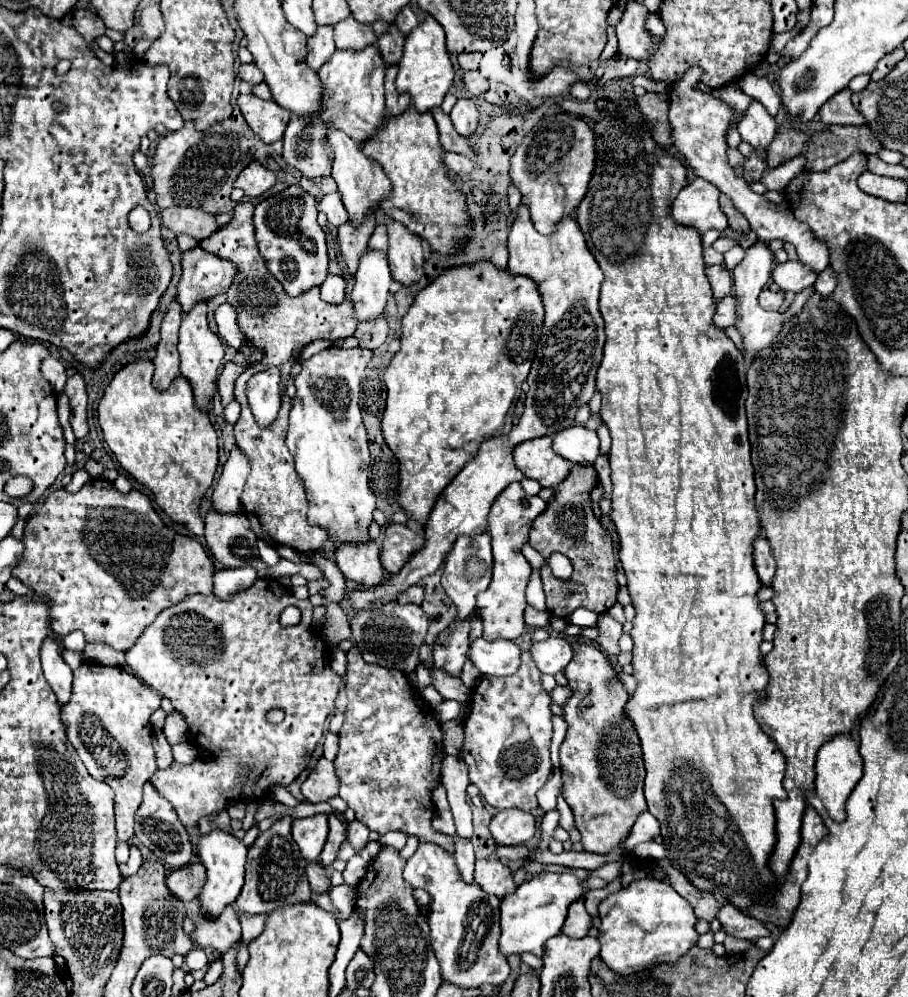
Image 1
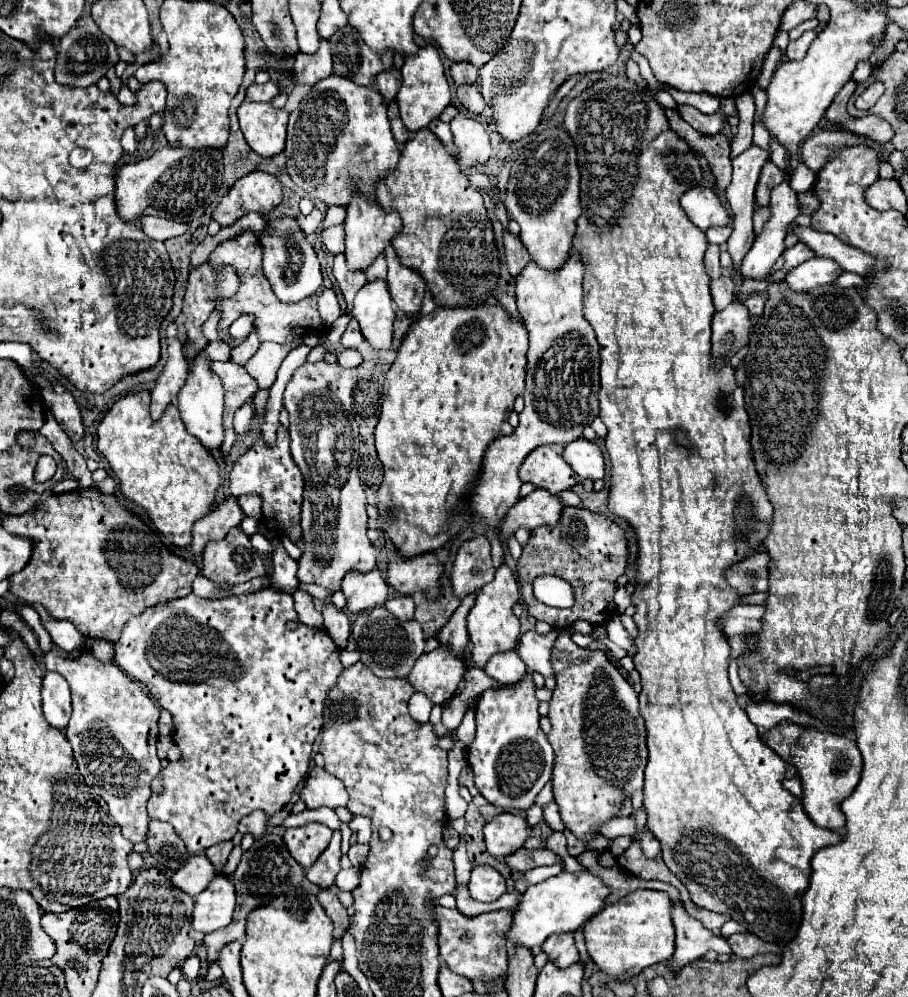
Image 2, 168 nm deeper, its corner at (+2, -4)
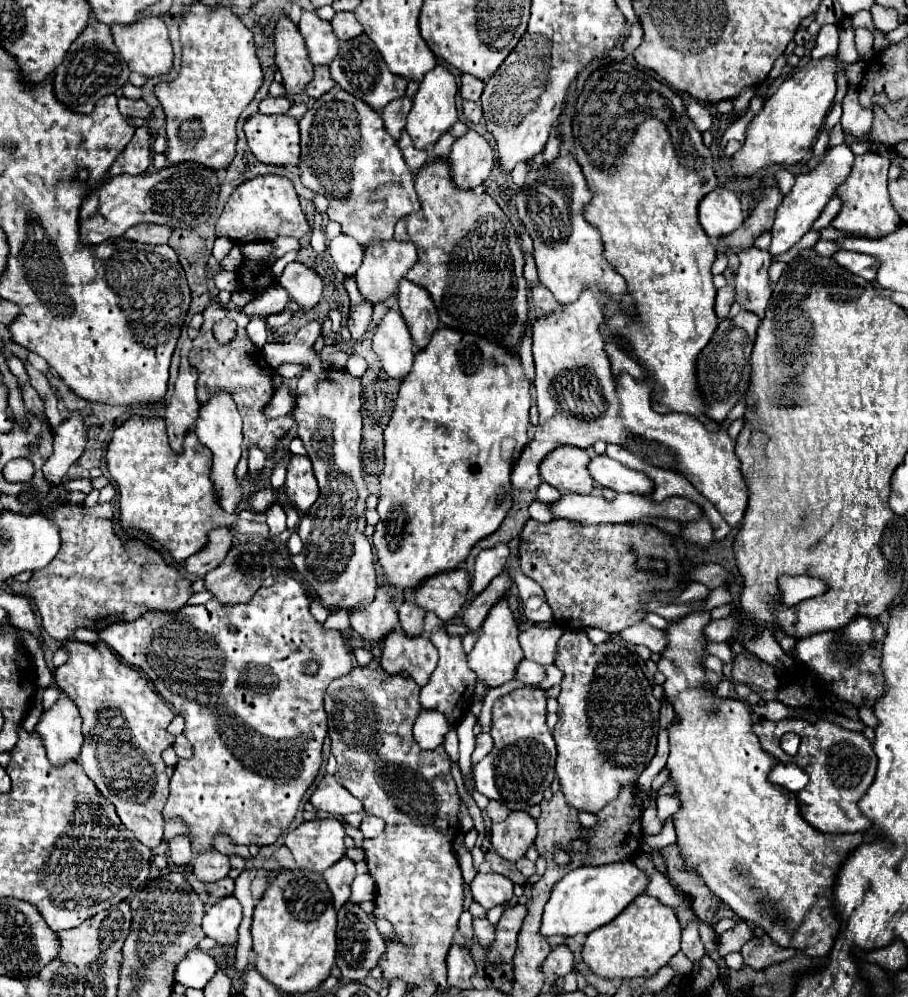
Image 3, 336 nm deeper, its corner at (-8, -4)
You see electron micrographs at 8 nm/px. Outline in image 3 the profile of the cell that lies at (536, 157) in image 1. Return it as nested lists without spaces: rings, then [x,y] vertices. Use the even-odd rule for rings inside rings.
[[[571,153],[559,155],[549,165],[539,165],[527,175],[525,185],[517,191],[517,213],[533,239],[533,257],[539,279],[563,305],[573,303],[583,287],[611,293],[617,301],[631,307],[625,279],[603,257],[601,233],[585,221],[583,209],[591,201],[585,177]]]

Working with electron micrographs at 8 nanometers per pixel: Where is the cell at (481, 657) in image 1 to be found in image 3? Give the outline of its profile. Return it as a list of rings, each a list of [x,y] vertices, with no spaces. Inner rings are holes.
[[[523,659],[519,665],[517,665],[517,671],[515,671],[515,679],[523,681],[525,685],[539,685],[545,677],[545,669],[539,665],[539,663],[533,663],[533,661],[527,661]]]

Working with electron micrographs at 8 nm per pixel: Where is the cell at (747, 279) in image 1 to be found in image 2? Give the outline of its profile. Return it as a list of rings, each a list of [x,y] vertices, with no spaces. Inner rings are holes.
[[[771,141],[771,161],[785,173],[785,179],[783,183],[779,183],[773,191],[771,191],[771,203],[769,203],[769,219],[761,231],[761,235],[755,237],[755,243],[751,247],[751,251],[745,255],[743,259],[743,267],[741,267],[741,273],[743,273],[743,279],[763,279],[769,269],[773,267],[773,263],[777,261],[777,257],[781,257],[781,253],[785,251],[785,235],[789,233],[789,225],[795,223],[797,215],[801,213],[801,207],[799,207],[799,199],[797,199],[797,193],[789,187],[789,165],[787,165],[787,151],[777,143],[777,141]]]

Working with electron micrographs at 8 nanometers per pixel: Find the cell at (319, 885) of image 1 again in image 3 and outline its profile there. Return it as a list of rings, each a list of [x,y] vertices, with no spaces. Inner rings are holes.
[[[347,901],[337,911],[337,967],[341,969],[343,979],[355,979],[363,981],[367,973],[377,965],[377,959],[385,951],[385,943],[375,927],[375,923],[359,909],[359,905]]]

